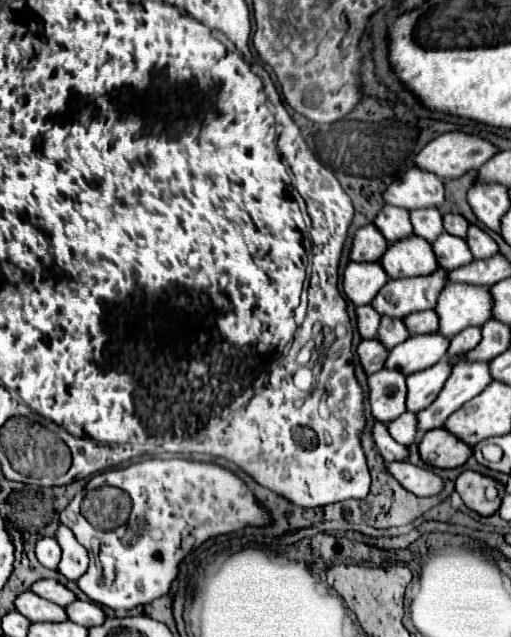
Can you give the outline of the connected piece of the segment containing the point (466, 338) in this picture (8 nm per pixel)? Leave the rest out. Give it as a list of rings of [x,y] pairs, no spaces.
[[[472,326],[472,328],[464,328],[458,336],[454,336],[454,338],[450,340],[448,356],[464,354],[464,352],[468,352],[468,350],[476,348],[476,346],[478,346],[478,342],[480,342],[480,338],[482,338],[480,328],[474,328],[474,326]]]

